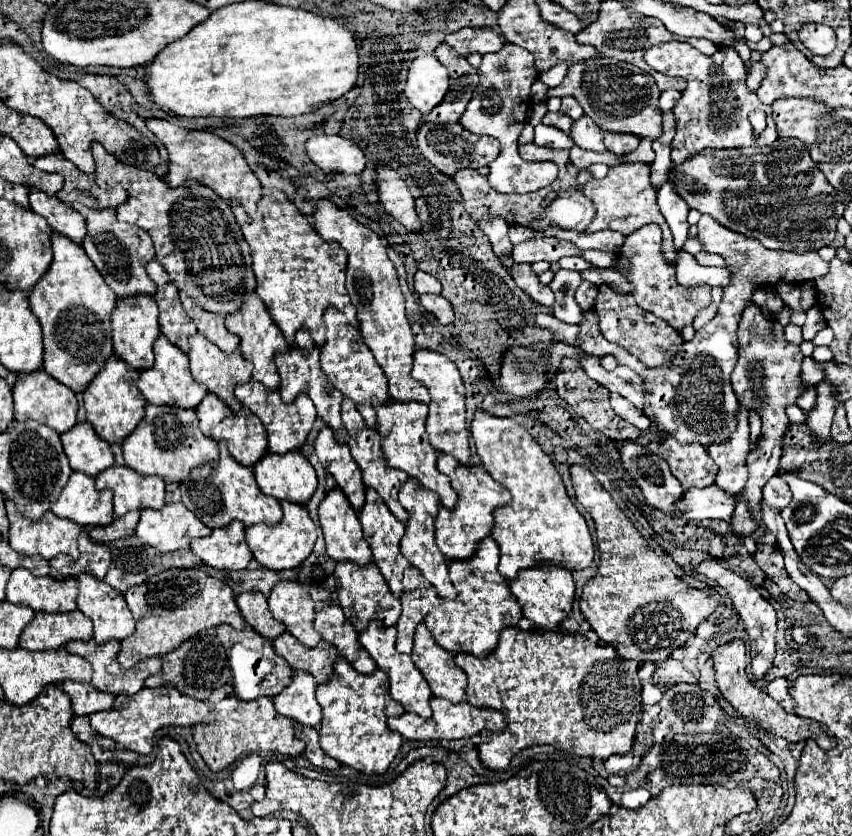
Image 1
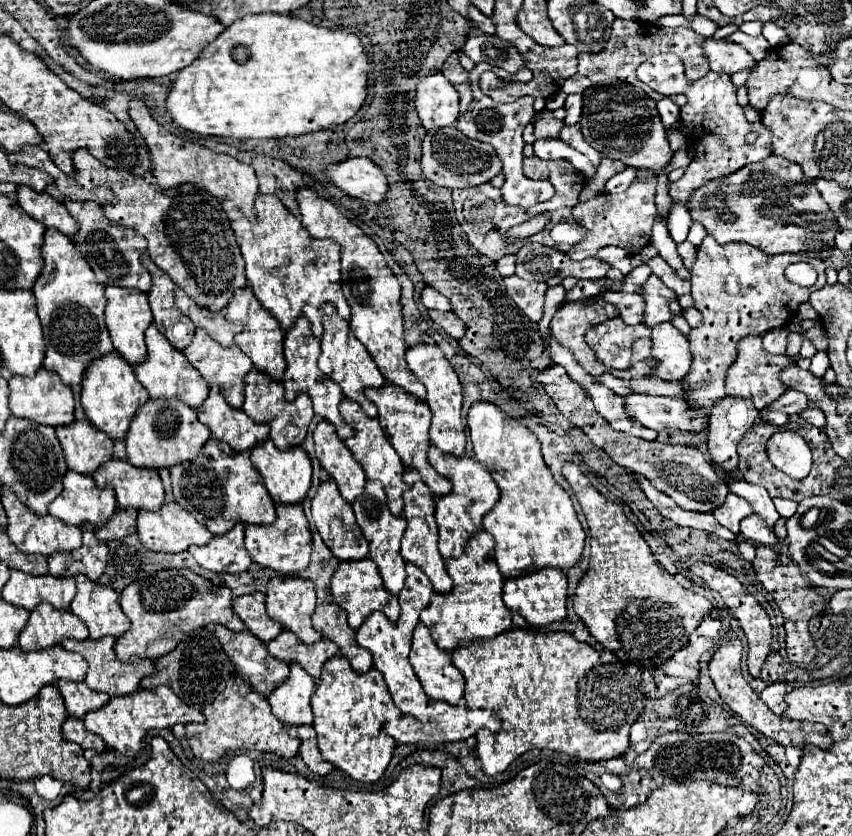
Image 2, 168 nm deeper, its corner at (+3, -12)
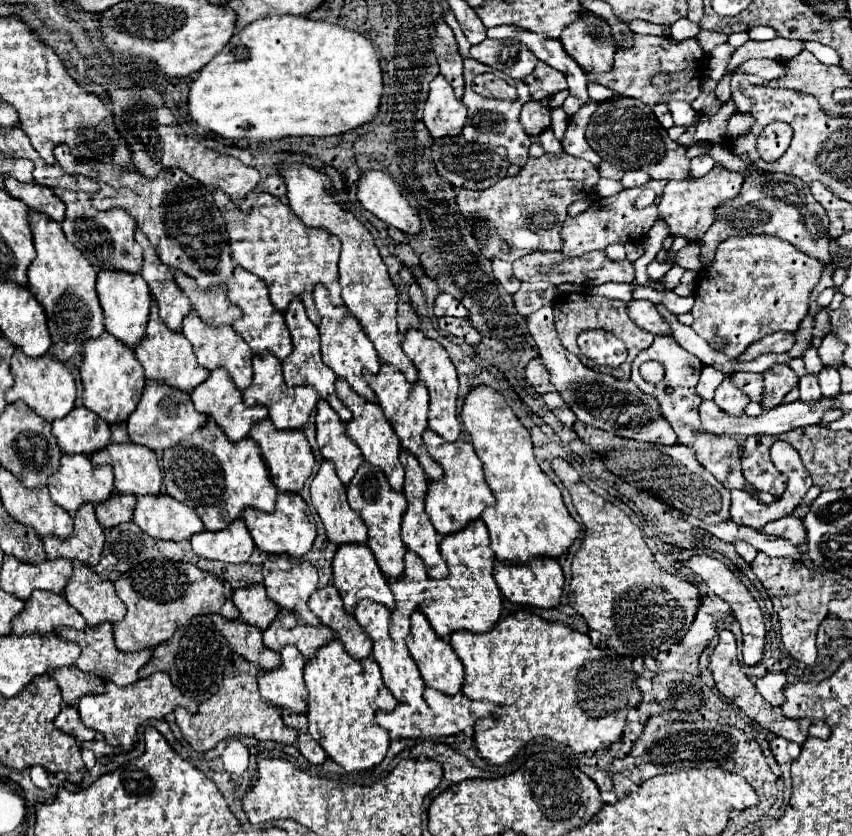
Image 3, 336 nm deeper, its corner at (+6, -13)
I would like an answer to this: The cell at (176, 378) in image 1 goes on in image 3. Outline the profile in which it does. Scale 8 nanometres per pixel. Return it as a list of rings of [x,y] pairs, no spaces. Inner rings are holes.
[[[150,308],[150,320],[148,320],[148,328],[146,328],[146,338],[142,340],[140,348],[134,348],[134,354],[138,358],[138,362],[142,364],[144,368],[144,374],[146,374],[146,380],[152,380],[152,382],[162,382],[170,388],[176,388],[180,392],[186,392],[186,394],[192,394],[192,390],[202,384],[202,380],[206,380],[210,376],[210,372],[206,372],[206,368],[202,368],[198,362],[196,362],[196,356],[194,356],[194,350],[192,350],[192,344],[186,342],[186,338],[182,334],[176,334],[176,332],[170,332],[160,316],[158,316],[158,308]]]

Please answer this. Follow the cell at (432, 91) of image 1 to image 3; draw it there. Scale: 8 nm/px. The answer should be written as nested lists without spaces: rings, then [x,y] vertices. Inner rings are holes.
[[[438,74],[430,82],[430,94],[424,104],[424,124],[432,138],[458,136],[466,122],[466,106],[454,96],[452,86]]]

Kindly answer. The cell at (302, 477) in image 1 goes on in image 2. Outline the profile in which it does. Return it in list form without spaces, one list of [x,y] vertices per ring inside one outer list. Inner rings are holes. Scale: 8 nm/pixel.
[[[267,439],[265,443],[259,443],[257,447],[253,447],[251,461],[257,467],[257,471],[263,475],[265,487],[277,505],[281,503],[293,505],[305,499],[311,485],[311,459],[303,447],[293,447],[293,451],[277,451],[271,439]]]

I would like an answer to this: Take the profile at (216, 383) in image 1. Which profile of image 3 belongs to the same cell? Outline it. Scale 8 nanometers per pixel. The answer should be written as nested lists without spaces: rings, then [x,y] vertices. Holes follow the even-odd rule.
[[[190,312],[184,320],[182,334],[194,346],[194,354],[196,354],[200,366],[204,366],[210,372],[216,368],[224,368],[240,392],[244,392],[250,386],[250,382],[252,382],[252,364],[250,364],[252,352],[250,352],[250,346],[232,328],[210,328],[208,324],[202,324],[202,320],[198,320],[196,312]]]

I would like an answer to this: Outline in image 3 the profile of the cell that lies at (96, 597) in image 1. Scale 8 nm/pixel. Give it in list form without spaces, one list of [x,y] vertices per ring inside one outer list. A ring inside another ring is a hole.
[[[74,564],[74,576],[64,588],[64,596],[86,620],[90,628],[100,624],[116,624],[124,618],[126,608],[114,592],[114,584],[98,576],[86,564]]]

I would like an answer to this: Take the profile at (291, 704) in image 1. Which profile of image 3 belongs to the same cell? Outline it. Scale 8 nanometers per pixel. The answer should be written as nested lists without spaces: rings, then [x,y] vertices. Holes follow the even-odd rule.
[[[294,646],[282,648],[280,656],[282,656],[282,664],[278,670],[270,670],[270,672],[260,670],[258,676],[260,696],[266,704],[272,704],[278,710],[306,714],[308,690],[302,678],[306,660]]]

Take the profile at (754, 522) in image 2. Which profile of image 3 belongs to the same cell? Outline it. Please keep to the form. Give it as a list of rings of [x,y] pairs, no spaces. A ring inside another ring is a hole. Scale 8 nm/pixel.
[[[784,516],[778,518],[774,522],[764,524],[758,532],[762,534],[772,534],[772,536],[780,536],[792,544],[802,544],[804,542],[804,528],[802,528],[802,520],[794,518],[794,516]]]

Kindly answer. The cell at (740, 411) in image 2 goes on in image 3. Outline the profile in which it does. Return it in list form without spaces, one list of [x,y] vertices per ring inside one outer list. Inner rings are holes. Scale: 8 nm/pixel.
[[[726,378],[716,388],[714,402],[720,406],[722,412],[726,412],[730,416],[742,416],[744,414],[744,408],[750,404],[750,398],[746,394],[742,394],[742,390],[734,388],[734,384],[730,384],[728,378]]]

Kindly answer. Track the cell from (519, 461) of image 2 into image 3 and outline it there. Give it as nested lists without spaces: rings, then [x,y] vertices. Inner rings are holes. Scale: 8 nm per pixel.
[[[488,386],[474,388],[466,396],[466,402],[462,408],[462,422],[464,422],[464,428],[468,430],[468,434],[472,438],[472,444],[474,444],[478,458],[484,464],[486,482],[496,496],[496,506],[482,512],[482,520],[488,526],[490,546],[492,546],[496,558],[504,564],[524,564],[524,562],[534,560],[534,558],[544,558],[544,556],[560,558],[562,554],[566,554],[568,548],[572,546],[572,542],[580,536],[580,526],[570,516],[570,512],[566,510],[566,506],[562,502],[560,488],[540,470],[536,456],[534,456],[534,450],[532,450],[530,432],[514,416],[514,412],[508,408],[506,400],[496,390],[488,388]]]

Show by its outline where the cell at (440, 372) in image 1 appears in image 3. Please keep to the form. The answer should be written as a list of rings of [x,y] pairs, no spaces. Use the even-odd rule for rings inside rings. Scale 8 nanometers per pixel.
[[[410,330],[402,342],[404,354],[412,360],[412,364],[418,368],[418,378],[426,384],[430,392],[430,416],[428,416],[428,428],[442,436],[446,442],[456,442],[462,434],[460,422],[456,418],[456,396],[458,396],[458,376],[456,368],[448,358],[448,352],[432,338],[426,338],[418,330]]]

